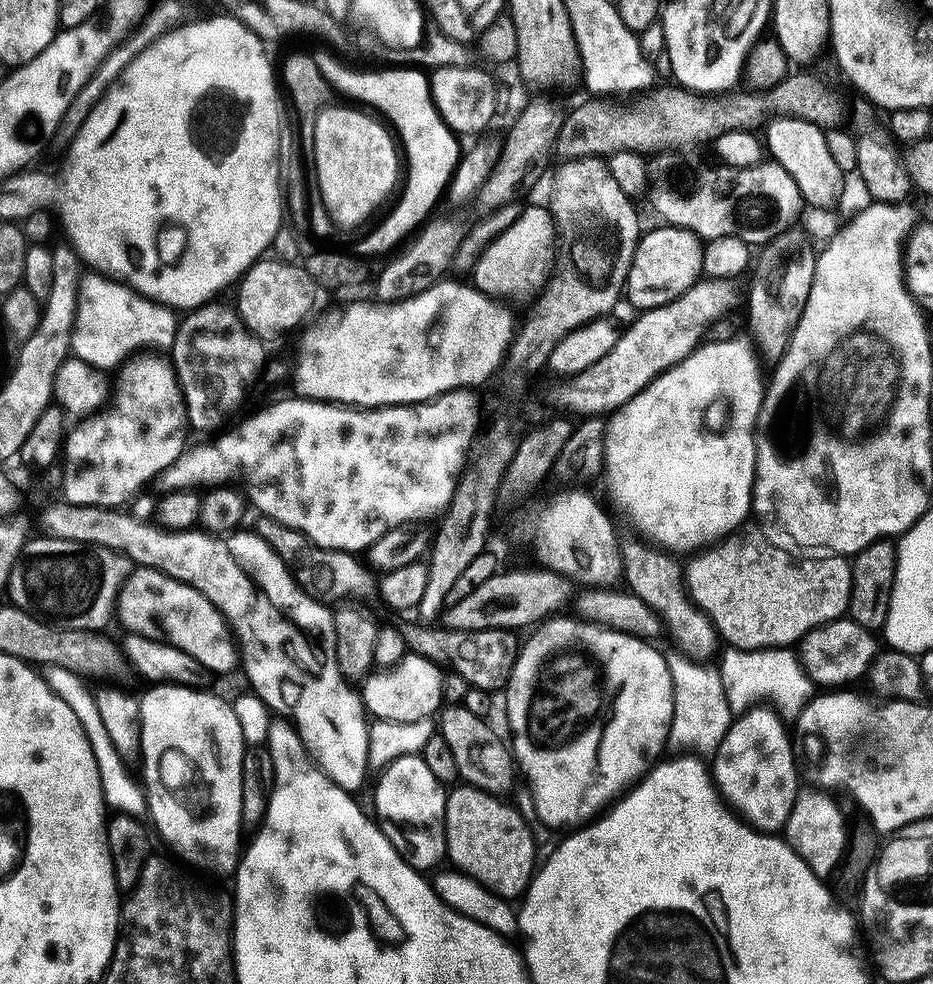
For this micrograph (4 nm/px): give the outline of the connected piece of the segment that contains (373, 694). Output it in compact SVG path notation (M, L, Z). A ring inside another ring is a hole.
M405 654L392 667L373 670L363 677L362 699L369 717L390 722L418 722L441 711L445 673L441 665L419 654Z

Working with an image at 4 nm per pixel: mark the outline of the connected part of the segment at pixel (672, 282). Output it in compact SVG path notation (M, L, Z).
M660 227L664 228L647 229L636 243L626 285L626 300L636 310L666 306L698 283L704 271L704 244L700 237L690 229Z

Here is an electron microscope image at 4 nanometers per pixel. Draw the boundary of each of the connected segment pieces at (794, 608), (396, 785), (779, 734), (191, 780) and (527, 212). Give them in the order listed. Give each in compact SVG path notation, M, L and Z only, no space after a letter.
M744 531L724 537L693 555L686 564L686 591L692 603L711 620L725 645L748 652L788 648L803 640L810 630L847 613L852 565L845 557L824 554L821 560L796 561L762 533Z
M423 755L403 756L394 762L387 764L379 773L380 781L376 784L376 812L375 819L378 821L384 837L398 850L403 860L415 868L417 872L427 873L427 868L435 869L441 859L445 859L448 851L446 834L444 833L444 811L446 810L446 788L438 778L426 766Z
M755 706L748 711L737 715L723 742L716 747L714 759L710 764L710 772L714 783L723 799L751 827L765 833L776 834L787 824L790 814L794 810L794 802L798 795L796 788L796 756L792 753L792 744L788 741L790 732L786 729L785 721L776 714L771 707Z
M167 682L157 683L149 687L145 696L139 697L140 701L140 760L144 764L144 780L142 787L148 802L147 815L152 816L160 836L185 860L204 872L217 872L220 876L231 877L240 864L242 855L242 843L240 844L240 828L242 829L242 758L246 751L246 743L242 734L242 726L239 725L233 705L222 697L215 696L212 692L199 692L196 686L185 686L182 684L169 684Z
M547 207L527 208L521 211L520 217L483 252L478 258L476 267L470 273L471 283L479 292L484 292L493 298L505 298L504 296L528 296L539 293L547 284L549 276L554 272L554 260L552 264L552 247L558 244L558 233L552 219L552 213Z

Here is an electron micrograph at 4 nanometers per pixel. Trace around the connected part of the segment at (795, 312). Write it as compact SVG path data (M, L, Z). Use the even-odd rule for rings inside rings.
M793 226L763 245L759 249L760 257L757 260L755 257L750 272L753 280L748 292L748 324L752 327L751 339L765 361L779 362L784 357L798 318L802 318L802 310L806 310L818 255L817 249L812 247L813 241L805 229Z

